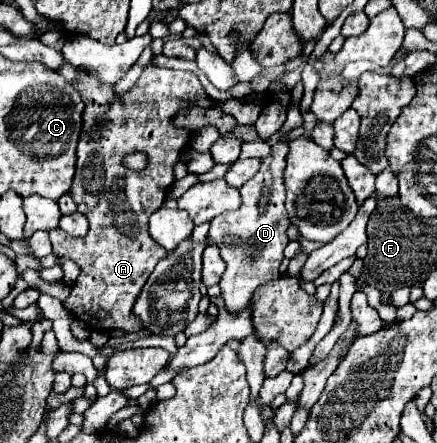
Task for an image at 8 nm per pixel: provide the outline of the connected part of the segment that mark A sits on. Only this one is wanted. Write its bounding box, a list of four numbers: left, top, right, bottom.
[49,61,215,333]

